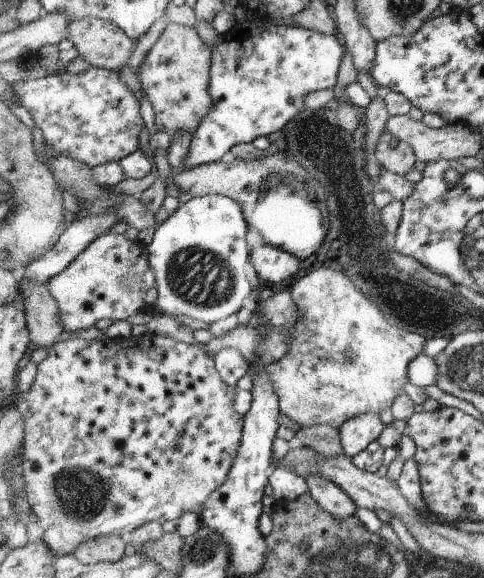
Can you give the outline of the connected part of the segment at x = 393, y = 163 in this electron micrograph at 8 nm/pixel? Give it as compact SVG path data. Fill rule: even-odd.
M388 130L378 138L374 155L384 169L401 176L411 171L417 161L413 149Z

